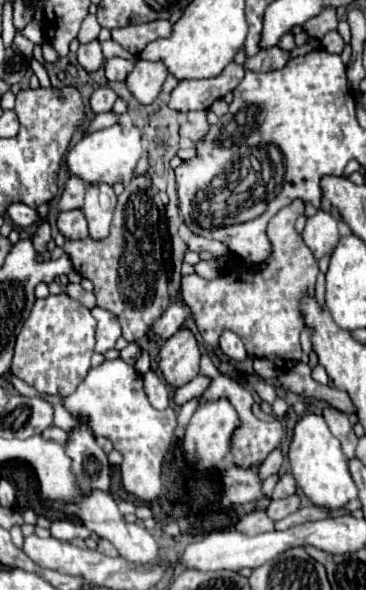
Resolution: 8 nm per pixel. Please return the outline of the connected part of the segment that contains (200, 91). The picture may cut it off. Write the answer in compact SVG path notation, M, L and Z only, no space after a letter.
M230 62L222 74L206 80L180 80L178 86L170 92L168 106L174 110L208 110L214 100L224 98L232 92L244 78L244 66Z

